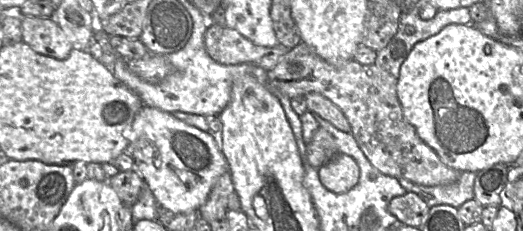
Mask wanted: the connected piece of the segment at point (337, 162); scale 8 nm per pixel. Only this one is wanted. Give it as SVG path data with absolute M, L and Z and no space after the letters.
M338 153L318 169L318 175L320 182L327 190L343 194L358 183L360 170L351 156Z

